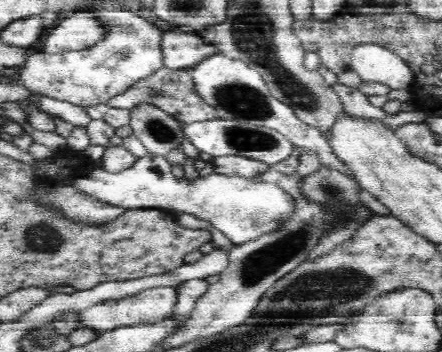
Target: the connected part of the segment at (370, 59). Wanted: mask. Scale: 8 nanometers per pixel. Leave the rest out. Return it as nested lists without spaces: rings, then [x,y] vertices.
[[[373,44],[353,49],[350,67],[365,81],[380,81],[393,89],[410,88],[417,79],[416,70],[407,60],[389,48]]]

